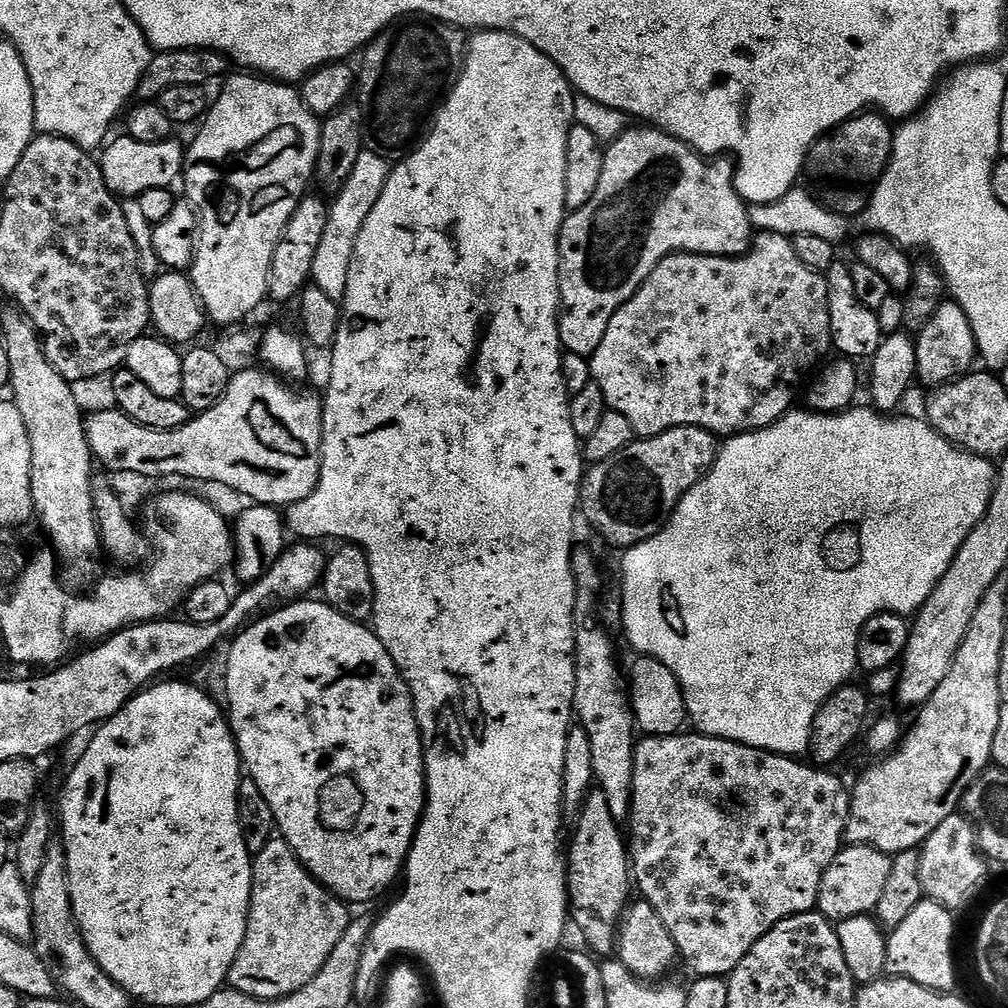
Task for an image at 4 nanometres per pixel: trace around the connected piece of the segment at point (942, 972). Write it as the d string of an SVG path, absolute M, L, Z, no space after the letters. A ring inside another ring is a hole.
M930 899L921 900L904 921L887 933L883 971L935 992L951 993L956 984L956 964L952 961L952 916L949 909Z

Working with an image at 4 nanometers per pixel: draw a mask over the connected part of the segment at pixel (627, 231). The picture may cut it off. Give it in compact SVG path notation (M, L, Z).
M635 126L625 130L618 139L604 148L602 162L602 178L598 181L598 190L594 190L594 198L586 202L586 206L569 211L564 217L564 224L560 228L560 347L564 352L587 356L591 358L602 346L602 338L606 338L606 326L610 326L610 318L635 294L654 274L654 270L668 256L677 252L689 252L695 256L742 256L752 246L754 229L748 217L749 205L736 192L733 177L715 168L715 163L709 162L700 153L689 148L680 140L667 136L659 128L651 126Z

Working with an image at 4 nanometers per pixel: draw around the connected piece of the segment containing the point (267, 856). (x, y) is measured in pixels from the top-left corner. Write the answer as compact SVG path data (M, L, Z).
M274 838L262 851L255 853L252 861L252 897L248 907L246 938L238 950L238 958L228 971L227 987L235 992L259 1000L281 1000L306 986L326 966L326 958L338 946L350 919L349 905L339 896L333 896L319 884L301 864L292 847L283 838Z

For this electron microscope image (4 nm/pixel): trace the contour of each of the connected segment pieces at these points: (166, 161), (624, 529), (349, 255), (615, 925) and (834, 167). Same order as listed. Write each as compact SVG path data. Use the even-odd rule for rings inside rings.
M120 134L120 137L114 140L103 149L104 157L101 155L98 163L106 186L118 198L135 198L146 194L146 190L172 188L175 180L177 183L181 179L186 148L183 143L179 144L179 139L143 144L134 142L134 138L126 134Z
M671 428L660 436L645 436L632 441L626 450L618 450L606 462L591 465L580 485L582 516L600 531L608 544L627 550L646 542L680 504L680 500L712 469L718 440L705 428Z
M361 150L358 162L354 162L354 170L350 170L350 178L335 193L328 210L326 230L322 230L322 242L318 242L318 254L314 254L311 283L326 298L340 302L346 294L346 278L350 274L350 262L354 258L354 246L358 242L358 234L362 234L362 222L370 218L370 210L374 210L374 202L382 198L382 190L388 181L389 161L378 158L378 154Z
M589 791L578 819L572 845L566 848L570 920L574 928L576 924L577 930L584 935L585 942L589 944L587 947L597 957L608 958L611 952L613 955L617 951L620 922L630 903L630 857L626 836L623 831L620 833L621 825L612 816L606 794L602 791Z
M868 110L853 116L812 143L806 161L807 175L829 180L834 184L832 186L862 186L860 184L868 183L871 185L880 179L886 170L888 159L892 156L893 131L893 125L875 111Z

